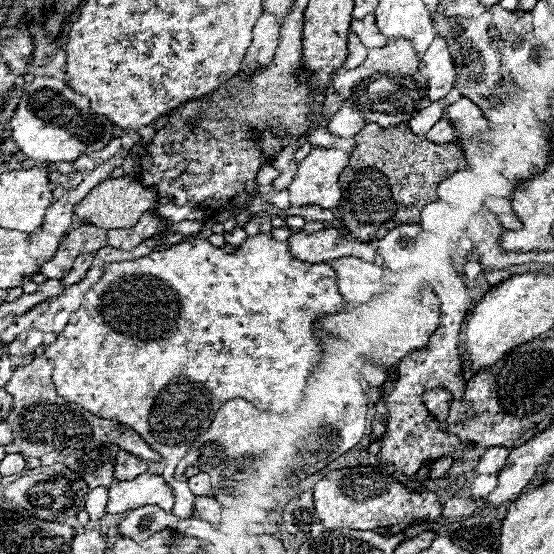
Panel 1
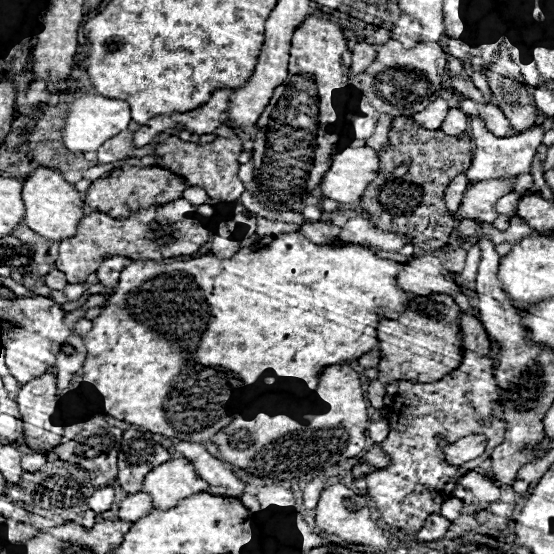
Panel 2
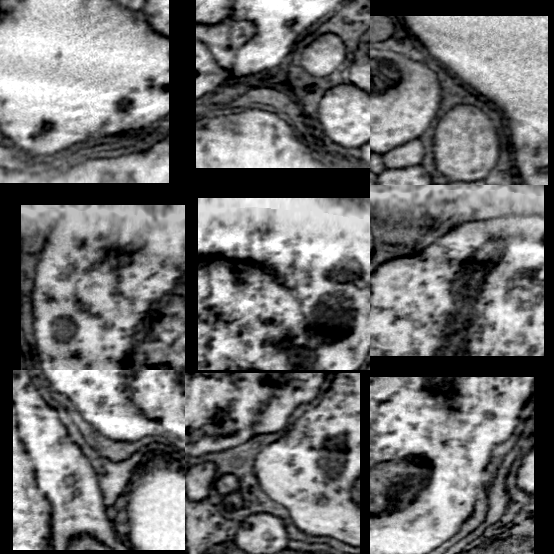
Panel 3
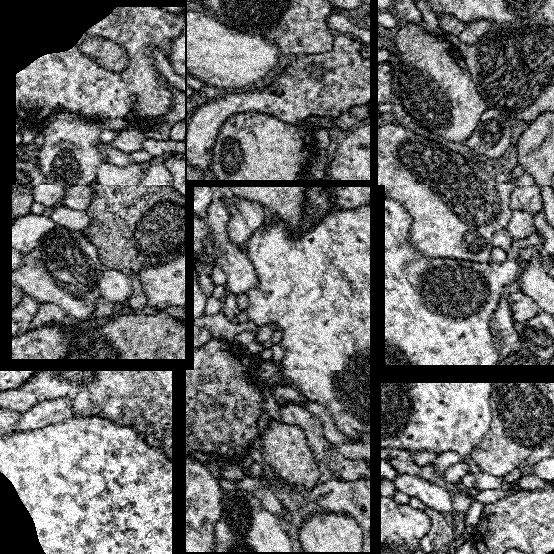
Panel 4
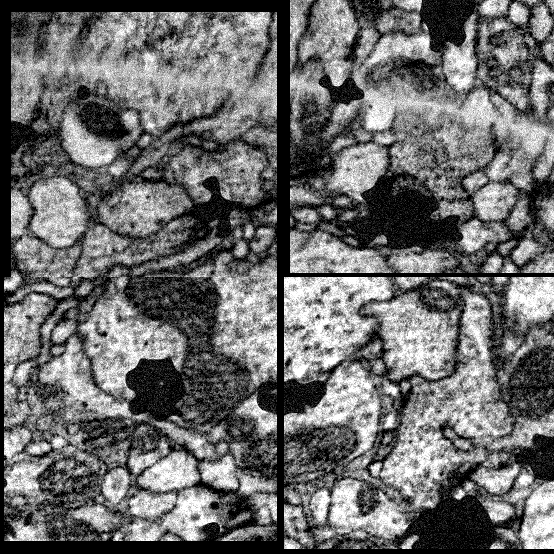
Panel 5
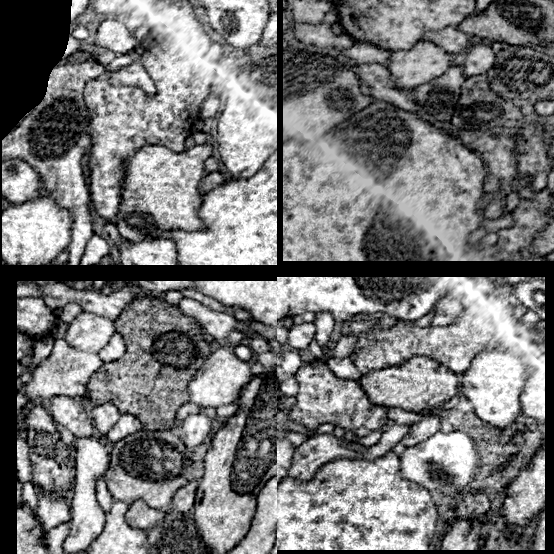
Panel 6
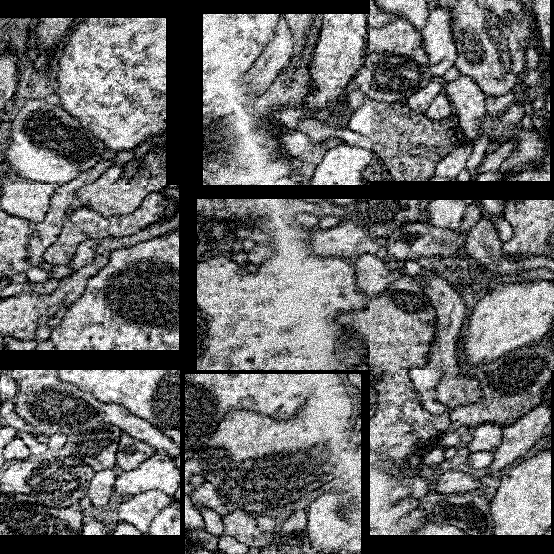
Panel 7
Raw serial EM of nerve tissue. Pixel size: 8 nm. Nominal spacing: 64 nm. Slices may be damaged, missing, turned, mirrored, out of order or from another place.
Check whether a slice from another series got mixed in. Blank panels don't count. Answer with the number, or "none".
3

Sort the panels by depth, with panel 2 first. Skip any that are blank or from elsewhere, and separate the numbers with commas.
2, 6, 5, 7, 1, 4

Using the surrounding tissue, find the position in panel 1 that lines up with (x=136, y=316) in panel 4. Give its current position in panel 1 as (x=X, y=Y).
(x=307, y=127)

